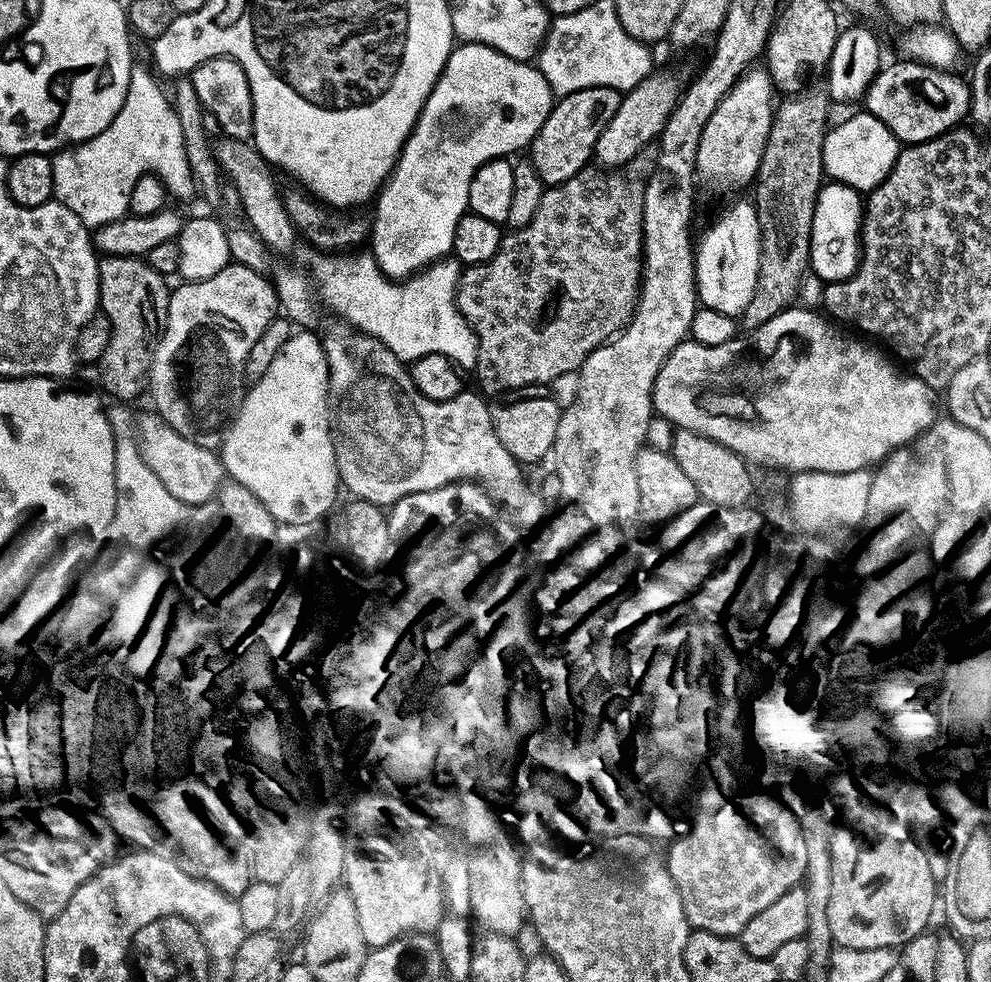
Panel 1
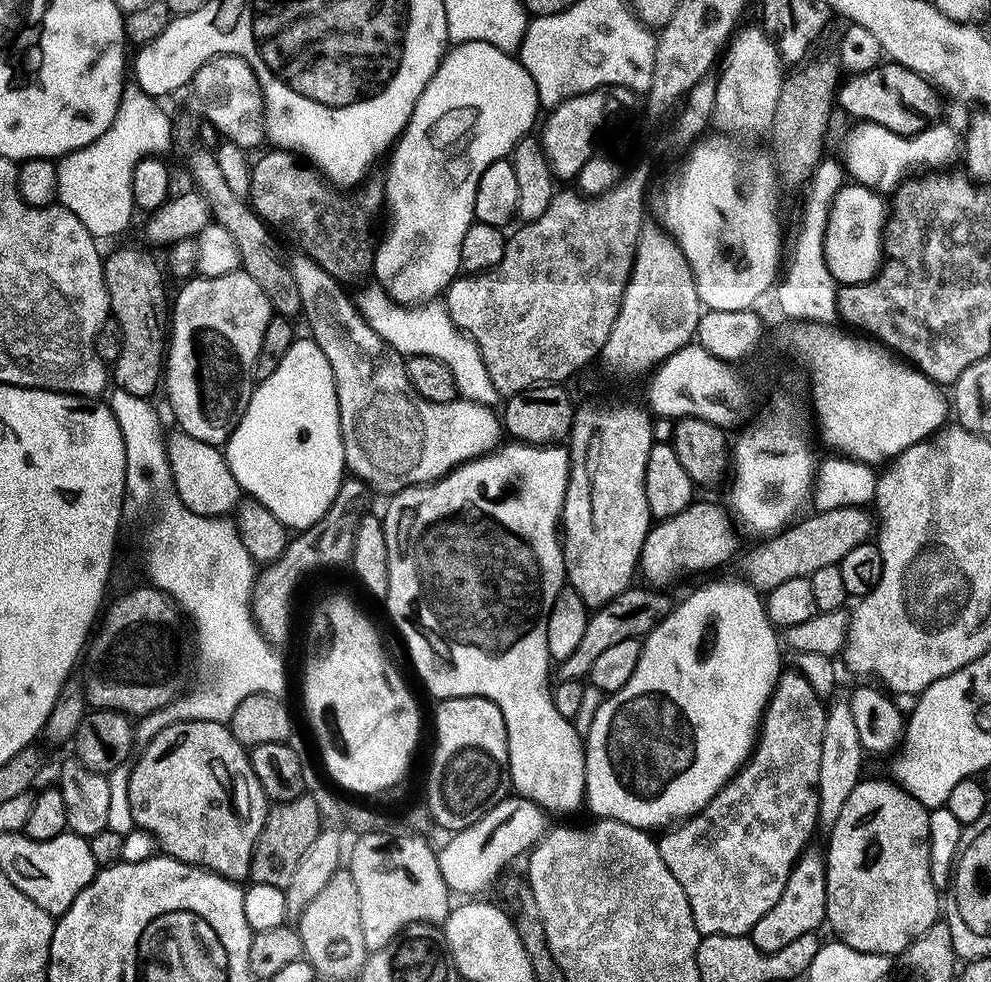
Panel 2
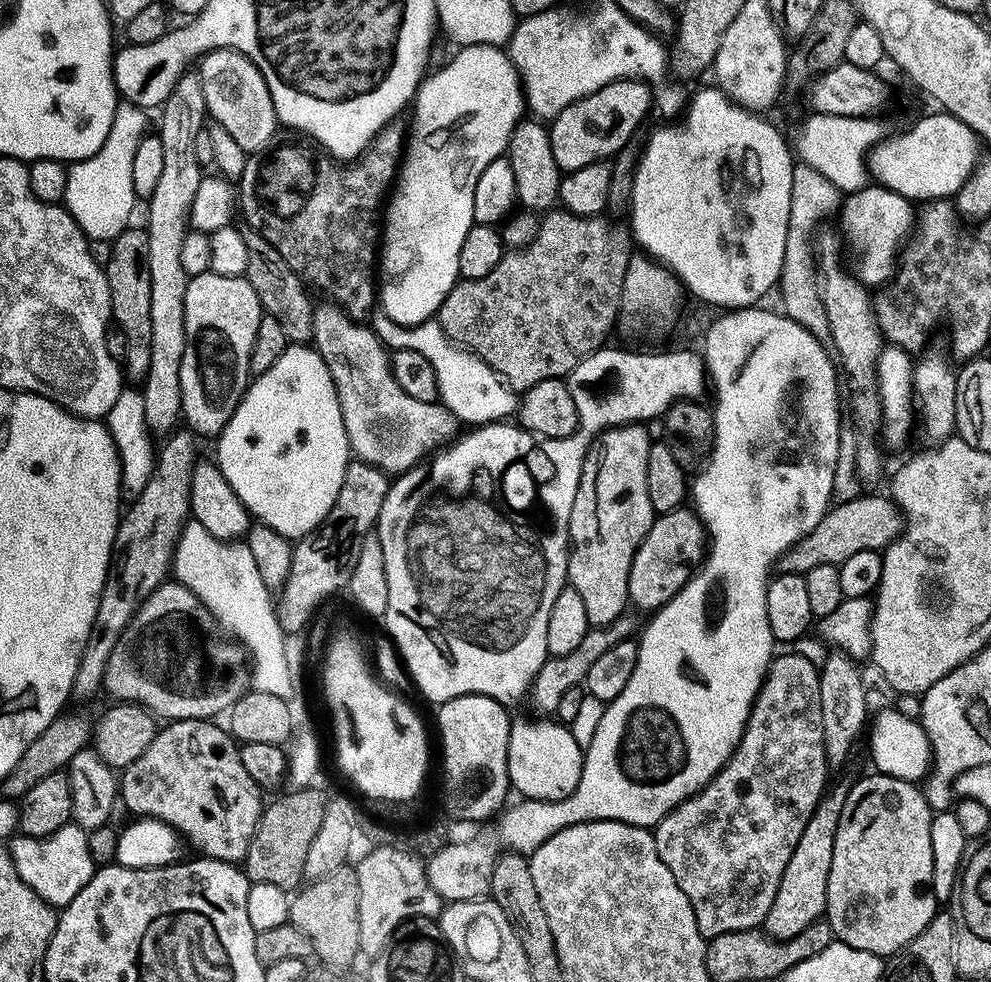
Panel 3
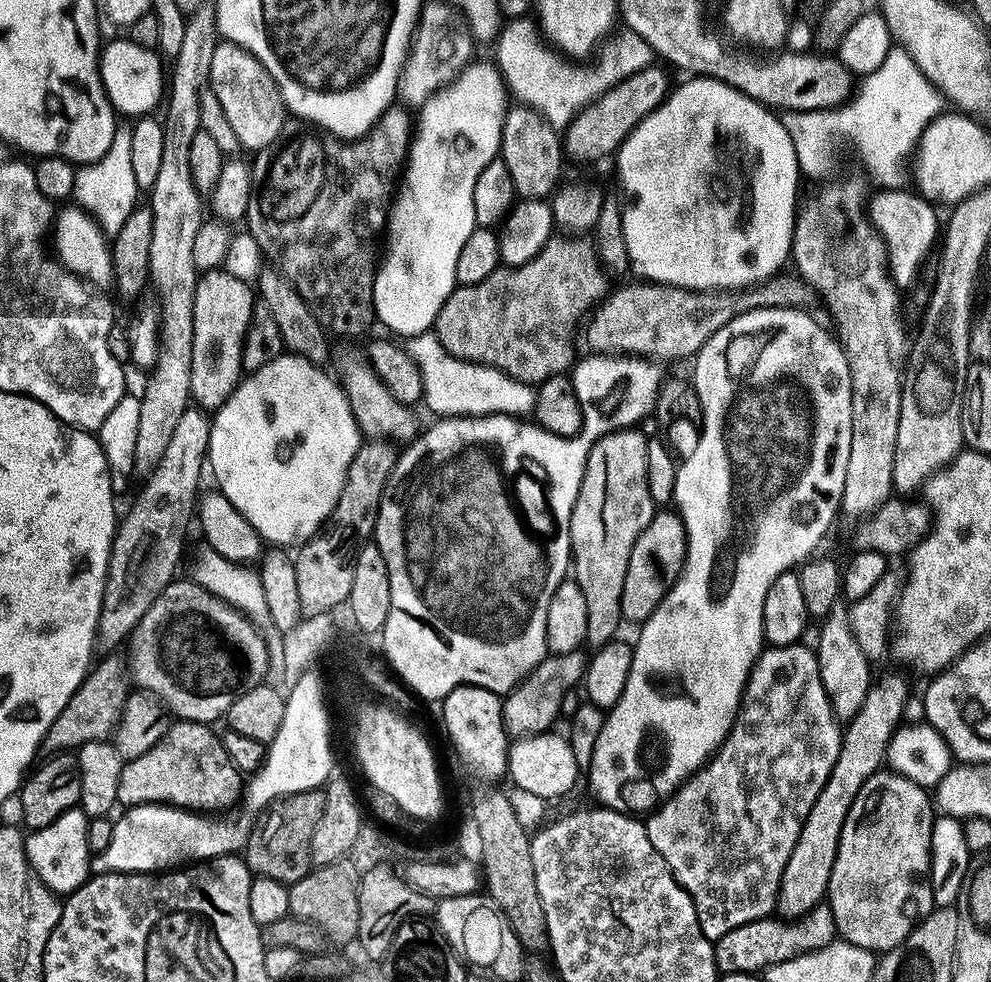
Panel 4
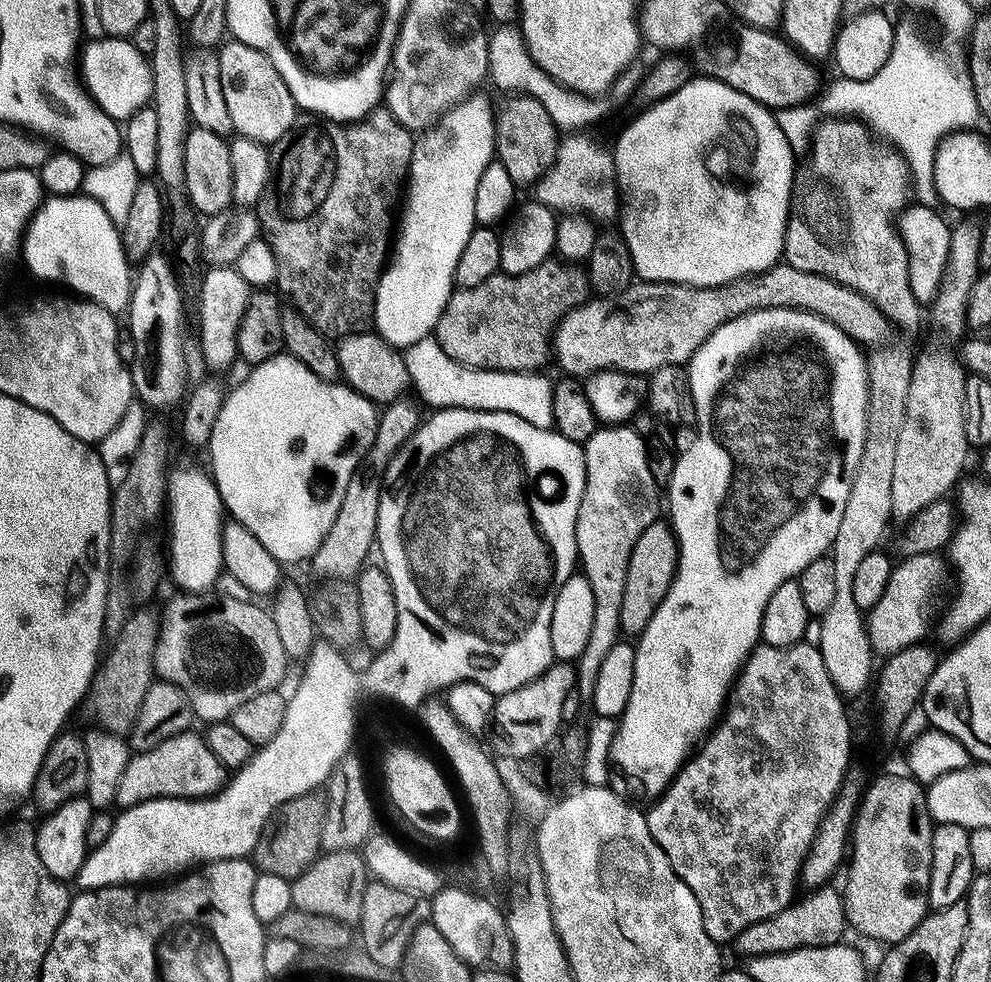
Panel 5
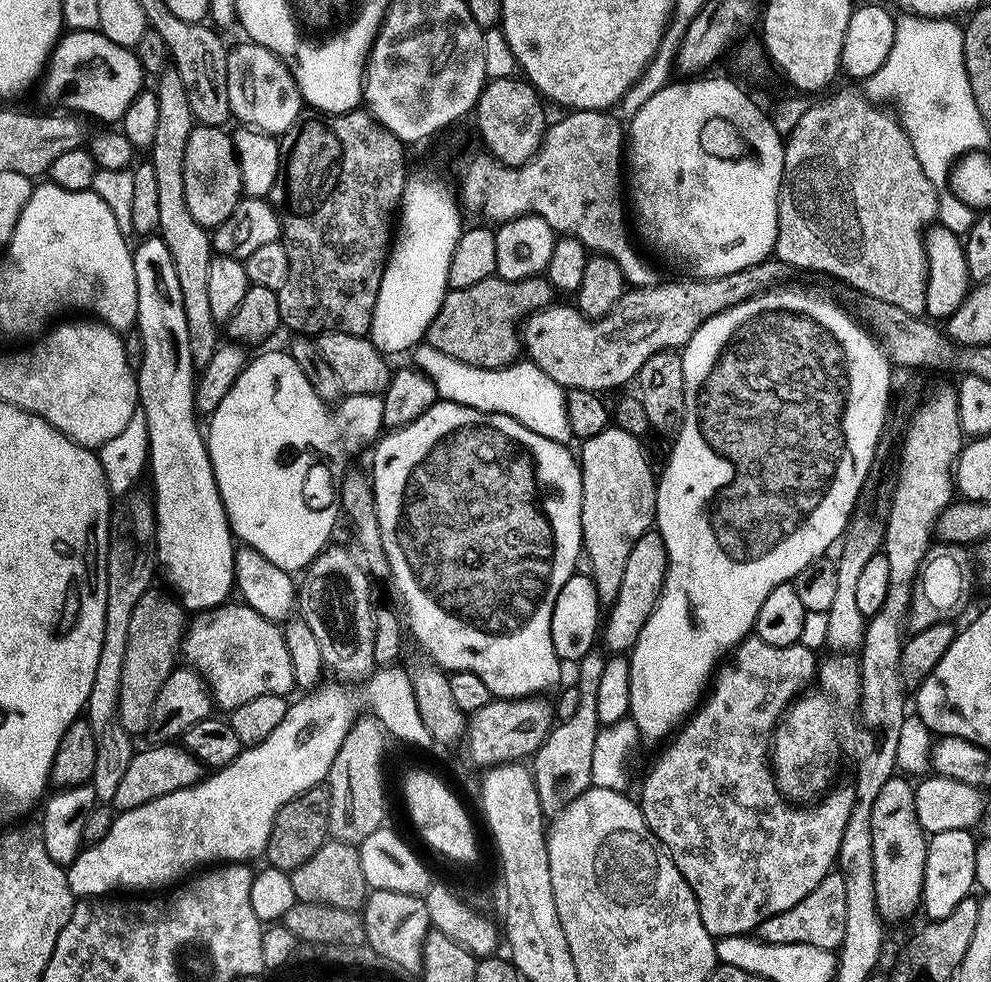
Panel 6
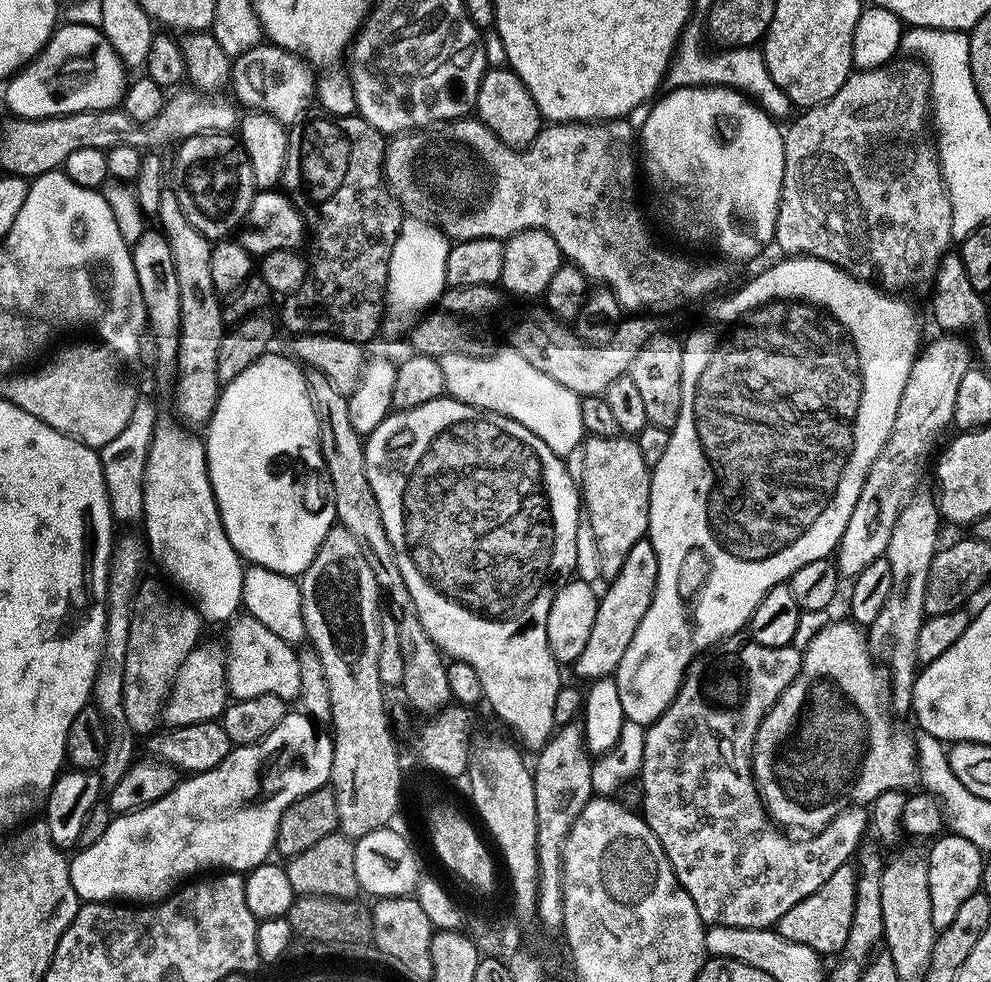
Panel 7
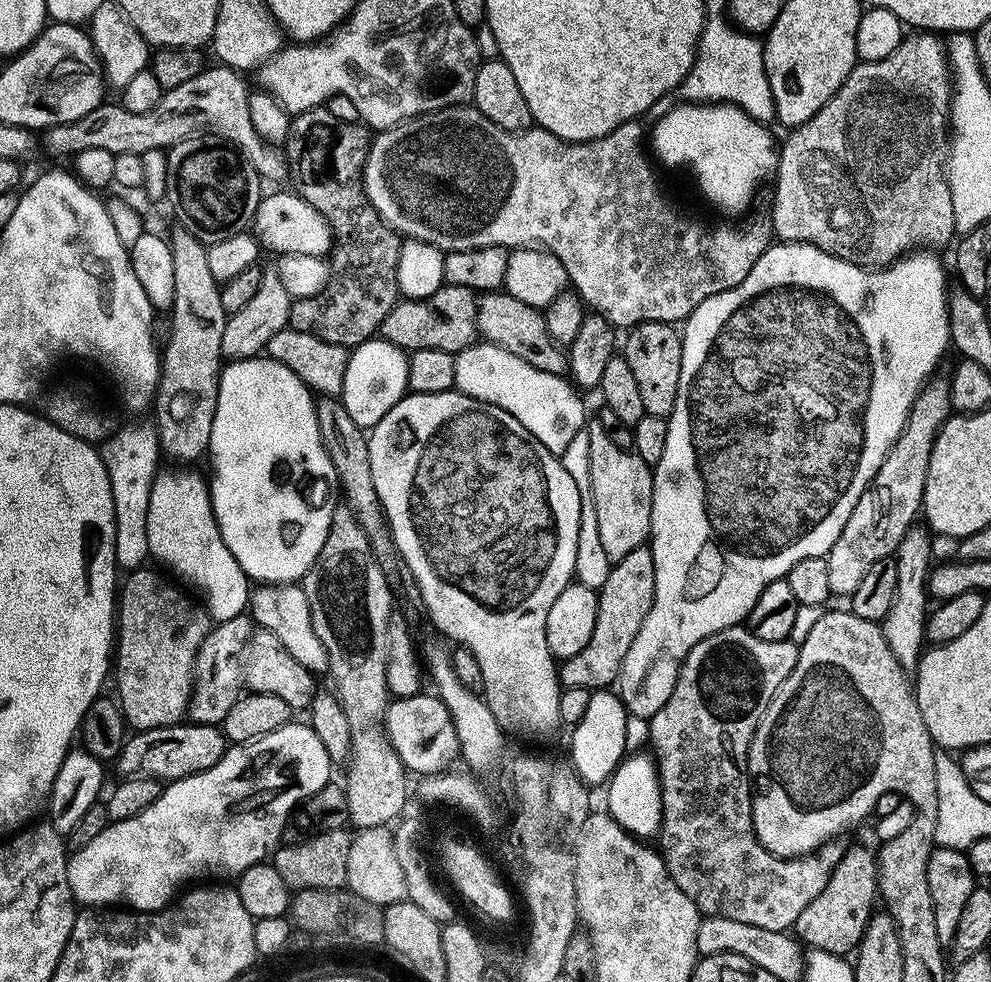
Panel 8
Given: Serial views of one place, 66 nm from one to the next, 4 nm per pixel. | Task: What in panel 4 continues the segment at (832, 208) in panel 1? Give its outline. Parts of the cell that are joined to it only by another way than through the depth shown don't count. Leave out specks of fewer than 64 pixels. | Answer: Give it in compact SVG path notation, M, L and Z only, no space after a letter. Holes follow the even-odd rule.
M880 190L871 197L868 205L868 219L884 239L888 251L888 270L892 273L897 285L905 286L916 276L916 271L924 264L928 255L933 255L938 244L938 224L936 228L937 210L923 196L912 192L896 192L900 190Z

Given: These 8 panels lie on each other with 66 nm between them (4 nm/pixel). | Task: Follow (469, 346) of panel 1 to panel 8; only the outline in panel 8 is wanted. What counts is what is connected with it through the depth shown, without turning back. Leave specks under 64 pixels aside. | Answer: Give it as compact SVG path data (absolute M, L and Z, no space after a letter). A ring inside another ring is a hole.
M487 342L471 344L466 350L455 353L455 357L455 391L506 410L518 418L518 422L522 422L522 426L526 426L526 430L530 430L530 434L534 434L534 438L538 438L550 454L563 457L570 438L585 427L584 404L580 401L580 394L564 376L538 370L530 366L530 362L522 362L522 358L510 354L510 350L502 350L497 344Z

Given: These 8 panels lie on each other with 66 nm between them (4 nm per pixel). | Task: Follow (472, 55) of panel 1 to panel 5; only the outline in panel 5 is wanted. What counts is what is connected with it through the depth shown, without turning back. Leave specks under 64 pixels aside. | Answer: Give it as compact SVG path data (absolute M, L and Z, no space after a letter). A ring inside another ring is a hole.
M472 94L460 104L454 105L412 146L412 167L408 169L406 199L403 201L404 217L401 220L399 217L394 251L376 287L374 328L387 344L397 350L407 350L419 340L427 340L433 335L438 318L454 291L454 270L458 266L458 258L462 255L462 249L465 248L473 228L477 227L475 191L482 172L494 160L496 150L494 104L478 95Z

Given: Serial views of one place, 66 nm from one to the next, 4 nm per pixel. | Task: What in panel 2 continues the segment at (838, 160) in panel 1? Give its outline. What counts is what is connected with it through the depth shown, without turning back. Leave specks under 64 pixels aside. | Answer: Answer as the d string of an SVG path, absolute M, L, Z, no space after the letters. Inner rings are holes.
M857 121L845 134L840 160L845 173L855 183L866 185L872 191L890 194L907 179L908 170L924 166L926 170L942 170L960 154L960 138L945 122L929 125L914 136L894 134L878 123Z

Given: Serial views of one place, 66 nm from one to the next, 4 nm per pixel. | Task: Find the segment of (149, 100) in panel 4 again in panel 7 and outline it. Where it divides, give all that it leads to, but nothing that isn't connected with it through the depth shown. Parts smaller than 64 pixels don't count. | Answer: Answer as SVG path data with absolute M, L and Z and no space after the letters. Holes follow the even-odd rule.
M61 23L22 74L7 77L4 104L13 117L41 120L78 114L82 110L115 108L130 83L126 66L99 27ZM125 72L125 73L124 73ZM24 75L24 76L20 76Z

